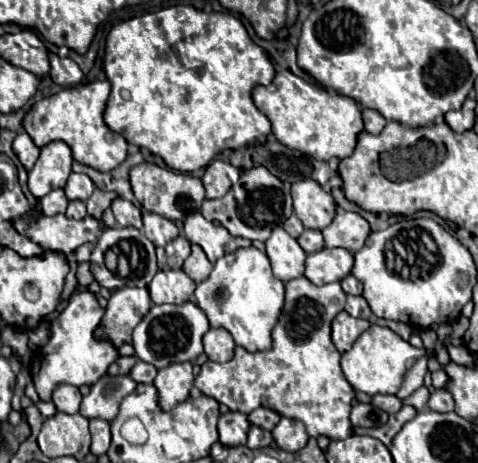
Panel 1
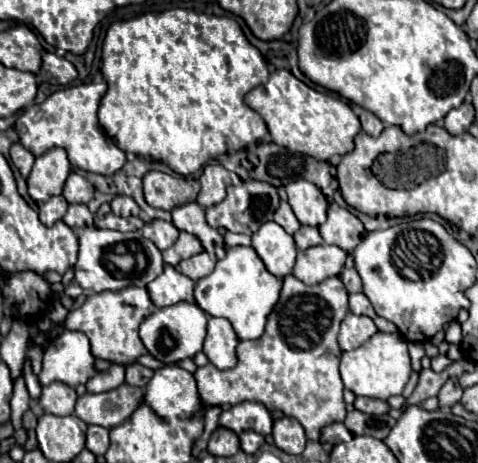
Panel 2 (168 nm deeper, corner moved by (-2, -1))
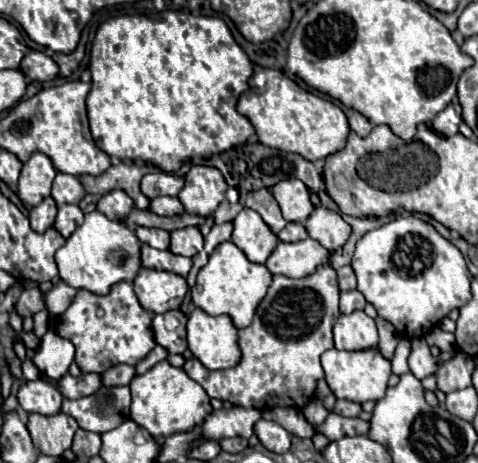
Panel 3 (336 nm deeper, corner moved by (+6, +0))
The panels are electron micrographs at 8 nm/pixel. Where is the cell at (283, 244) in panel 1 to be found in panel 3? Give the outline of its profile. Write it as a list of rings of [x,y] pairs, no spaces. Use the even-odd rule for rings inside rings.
[[[244,207],[234,219],[232,241],[244,251],[244,255],[252,263],[264,265],[268,253],[272,253],[272,249],[276,249],[278,245],[278,235],[272,233],[272,229],[256,211]]]

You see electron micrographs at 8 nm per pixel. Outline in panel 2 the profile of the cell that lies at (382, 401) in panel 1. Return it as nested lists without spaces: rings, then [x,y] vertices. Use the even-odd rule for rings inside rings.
[[[356,398],[354,400],[354,408],[364,412],[364,414],[386,414],[390,408],[386,402],[380,402],[380,400],[374,400],[374,398]]]

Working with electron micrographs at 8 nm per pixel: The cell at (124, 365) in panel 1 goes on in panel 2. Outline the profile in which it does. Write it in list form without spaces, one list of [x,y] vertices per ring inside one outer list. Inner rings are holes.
[[[112,364],[108,370],[98,372],[96,376],[92,376],[86,382],[86,390],[90,394],[98,394],[98,392],[108,392],[114,390],[116,386],[120,386],[124,382],[124,366],[116,366]]]

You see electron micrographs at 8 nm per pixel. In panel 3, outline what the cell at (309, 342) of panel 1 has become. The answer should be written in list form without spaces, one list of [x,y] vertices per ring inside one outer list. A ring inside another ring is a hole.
[[[330,263],[320,265],[314,275],[304,277],[304,279],[290,279],[284,275],[274,275],[274,281],[266,297],[256,309],[252,325],[238,331],[238,347],[242,351],[240,363],[224,371],[210,371],[198,359],[192,357],[190,361],[186,361],[184,371],[188,373],[190,379],[200,383],[212,399],[228,401],[232,405],[242,405],[242,407],[254,407],[260,411],[266,411],[272,407],[304,409],[310,403],[310,399],[316,395],[318,381],[324,379],[320,355],[334,347],[332,327],[338,317],[340,317],[338,281],[336,281],[336,271],[332,269]]]

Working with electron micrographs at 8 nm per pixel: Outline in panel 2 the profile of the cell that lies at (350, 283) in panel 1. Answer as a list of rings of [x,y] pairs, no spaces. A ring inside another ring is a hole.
[[[354,268],[342,270],[340,278],[342,278],[342,282],[344,282],[344,286],[346,286],[346,290],[348,290],[350,294],[362,291],[362,280]]]

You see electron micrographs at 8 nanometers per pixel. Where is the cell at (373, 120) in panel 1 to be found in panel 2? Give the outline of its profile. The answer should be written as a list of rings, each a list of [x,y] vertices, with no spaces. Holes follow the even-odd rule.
[[[352,104],[352,110],[354,110],[356,116],[360,118],[360,122],[362,122],[362,130],[364,130],[366,134],[370,134],[370,136],[374,136],[374,138],[380,136],[384,124],[382,124],[372,112],[368,112],[368,110],[360,108],[360,106],[354,106],[354,104]]]

